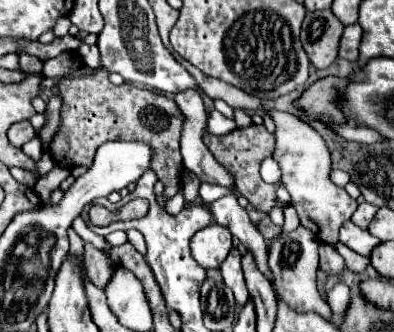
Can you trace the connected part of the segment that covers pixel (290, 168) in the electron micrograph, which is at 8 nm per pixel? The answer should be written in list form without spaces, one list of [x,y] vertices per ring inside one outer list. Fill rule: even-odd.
[[[270,111],[270,115],[276,123],[276,151],[272,157],[282,169],[282,183],[292,197],[300,225],[310,229],[318,241],[334,247],[338,243],[338,229],[352,217],[358,203],[330,181],[330,151],[322,135],[292,113]]]

